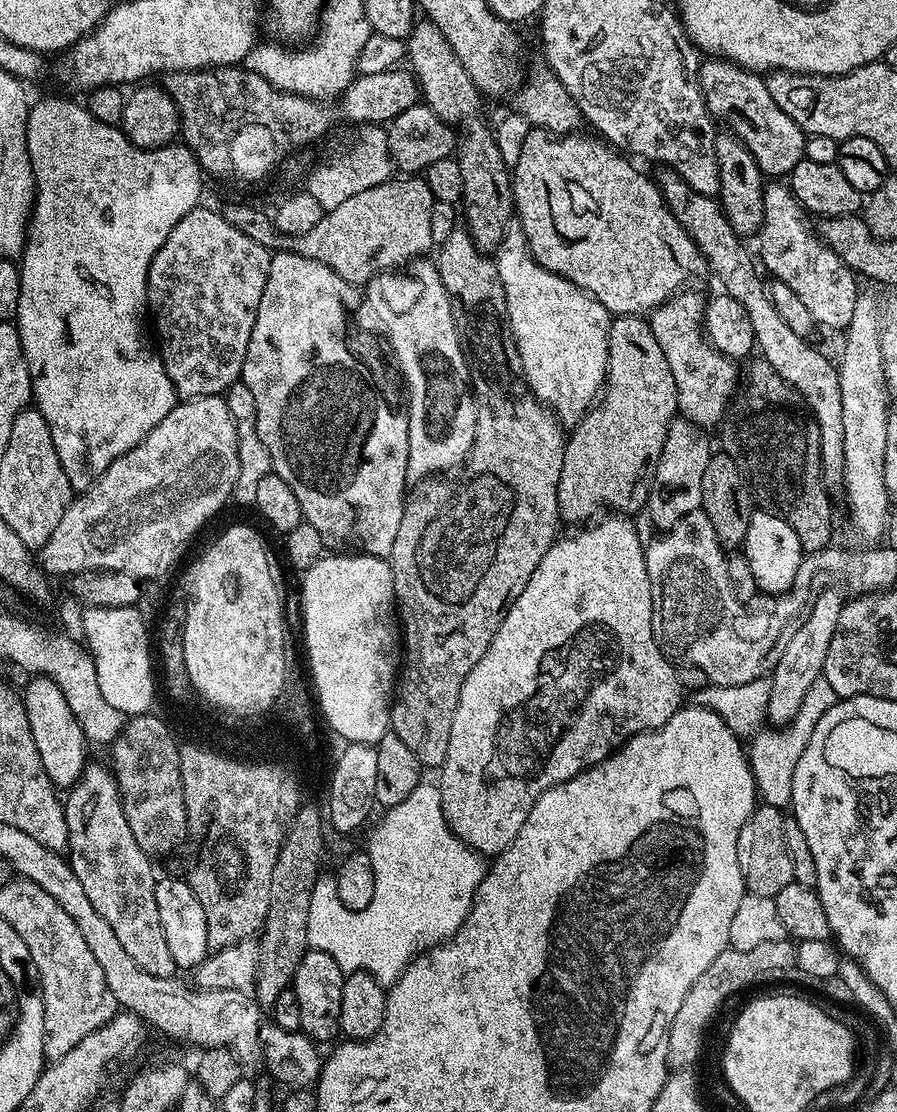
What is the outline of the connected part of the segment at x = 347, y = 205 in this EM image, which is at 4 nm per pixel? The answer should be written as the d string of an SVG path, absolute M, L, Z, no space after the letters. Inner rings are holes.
M389 178L385 184L370 186L370 190L362 190L362 194L354 194L354 198L346 198L346 202L342 202L342 206L334 206L334 210L325 212L322 222L318 222L318 226L314 226L307 234L298 234L297 236L282 234L276 228L275 219L269 213L267 216L262 209L255 208L252 204L223 205L222 211L226 222L230 222L230 226L242 230L242 234L246 234L252 241L258 242L258 246L269 249L273 253L297 252L302 254L302 258L314 258L318 262L330 266L330 270L334 270L334 274L338 274L338 278L342 278L348 284L364 286L380 272L403 269L409 262L423 257L427 253L424 252L427 248L433 247L430 238L430 210L433 201L430 186L423 178L396 179Z

